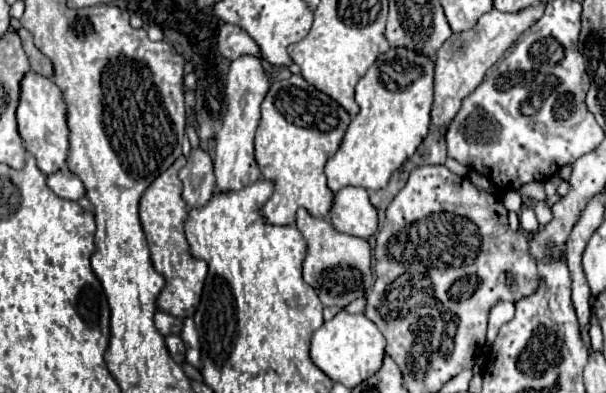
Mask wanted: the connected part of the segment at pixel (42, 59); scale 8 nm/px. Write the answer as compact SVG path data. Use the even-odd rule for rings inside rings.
M19 28L19 30L17 30L17 34L19 34L21 42L23 42L23 50L25 50L27 58L29 58L31 70L33 70L33 72L37 72L37 74L43 74L43 76L51 78L51 76L53 76L53 66L51 66L49 58L47 58L47 56L43 56L43 54L35 48L31 34L29 34L25 28Z

